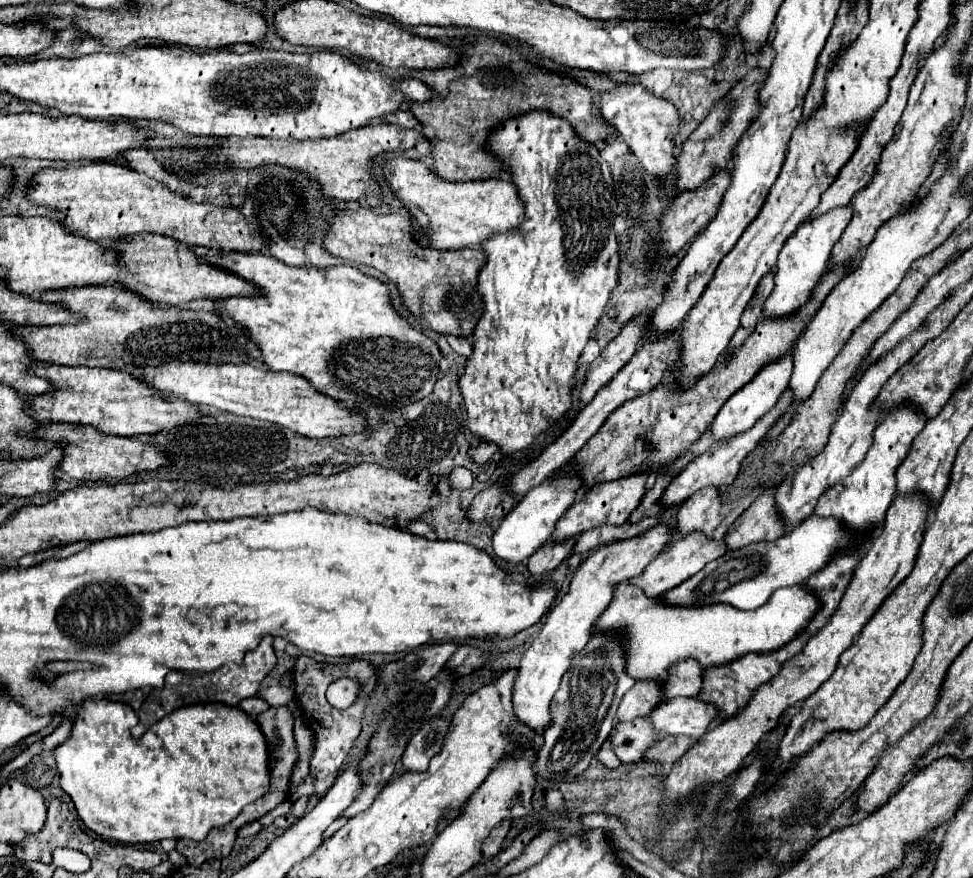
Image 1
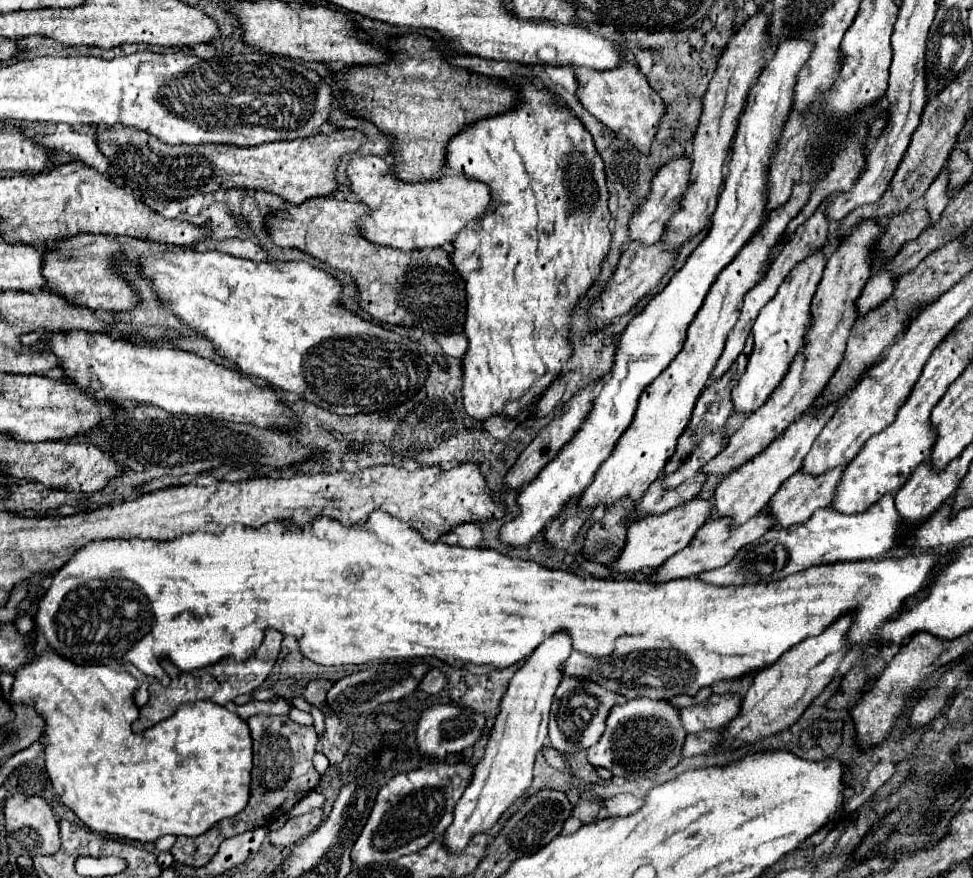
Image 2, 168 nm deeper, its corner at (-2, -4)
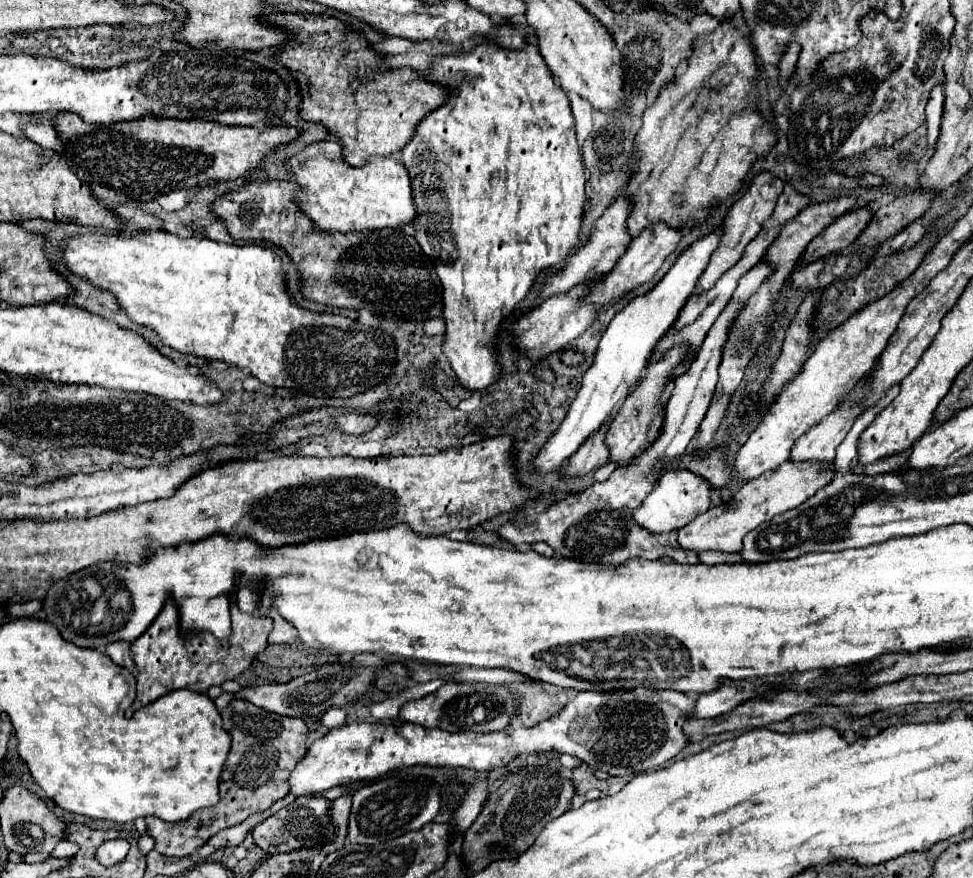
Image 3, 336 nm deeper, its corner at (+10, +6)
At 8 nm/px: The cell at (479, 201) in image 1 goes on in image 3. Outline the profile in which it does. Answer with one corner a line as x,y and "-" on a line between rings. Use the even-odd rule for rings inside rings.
327,139
307,145
291,163
287,163
287,169
297,175
297,185
301,187
301,193
297,195
299,207
325,231
349,233
385,227
397,229
411,225
417,217
411,175
395,157
373,159
373,163
365,163
365,167
353,167
345,161
341,145

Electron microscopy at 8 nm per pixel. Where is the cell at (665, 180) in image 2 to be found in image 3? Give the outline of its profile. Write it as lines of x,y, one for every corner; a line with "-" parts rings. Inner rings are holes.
619,195
619,197
607,207
607,211
605,211
605,213
601,215
601,219
597,221
597,227
595,227
595,231
593,231
593,235
591,235
591,239
589,239
589,245
577,249
577,253
569,259
569,263
565,265
565,269
563,269
559,275
555,275
555,277
551,277
551,279
547,281
547,285
545,285
545,289
543,289
543,299
547,299
549,295
555,295
555,293
565,293
565,291
569,291
575,283
581,283
581,281
585,281
585,279
593,279
593,277
597,277
597,275
609,273
609,271
615,267
617,259
621,259
621,255
627,251
627,247
629,247
629,243
631,243
631,239
633,239
633,237
629,235
629,229
627,229
627,219
629,219
629,215
631,215
631,209
633,209
633,203
631,203
631,199
625,197
625,195

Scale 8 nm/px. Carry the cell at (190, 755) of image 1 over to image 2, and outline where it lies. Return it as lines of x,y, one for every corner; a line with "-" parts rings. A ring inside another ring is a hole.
45,649
41,655
37,655
31,663
23,665
21,669
17,669
13,673
15,681
11,687
11,695
9,701
21,703
21,705
33,705
35,711
45,719
45,769
49,773
49,779
55,787
55,791
59,793
61,801
93,831
97,833
109,833
109,835
117,835
117,837
125,837
125,839
133,839
133,841
141,841
141,843
153,843
157,841
161,835
187,835
187,837
199,837
201,833
205,833
209,827
213,827
217,821
225,819
225,817
233,817
239,811
245,809
247,799
249,799
249,775
251,775
251,767
253,767
253,753
251,753
251,735
249,735
249,727
243,719
239,719
235,713
231,713
227,707
221,705
213,705
211,701
197,701
197,705
181,705
177,709
177,713
165,721
159,721
157,725
153,725
153,729
147,729
145,733
133,733
131,731
131,723
137,719
137,705
133,701
135,689
137,689
137,681
133,679
133,675
129,675
127,671
117,671
111,669
107,665
75,665
69,659
61,657
57,651
53,649

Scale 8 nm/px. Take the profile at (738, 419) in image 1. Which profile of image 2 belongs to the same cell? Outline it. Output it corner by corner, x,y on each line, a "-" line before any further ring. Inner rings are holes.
817,251
789,273
789,277
779,287
777,295
759,311
759,317
753,325
753,337
755,337
753,353
749,355
745,375
731,393
735,411
743,411
745,415
757,411
767,401
767,397
775,391
781,379
787,375
793,357
803,347
805,331
811,325
811,299
815,295
817,283
821,281
823,269
825,269
825,255
823,251

